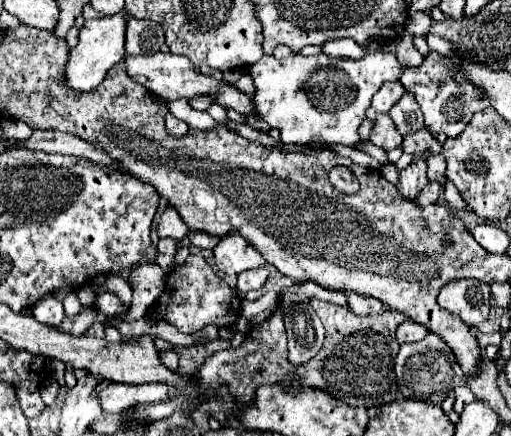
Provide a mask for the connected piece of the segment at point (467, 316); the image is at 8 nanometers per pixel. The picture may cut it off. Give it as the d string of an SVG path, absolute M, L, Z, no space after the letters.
M455 279L439 293L441 309L459 315L469 327L477 327L489 315L489 285L477 279Z

